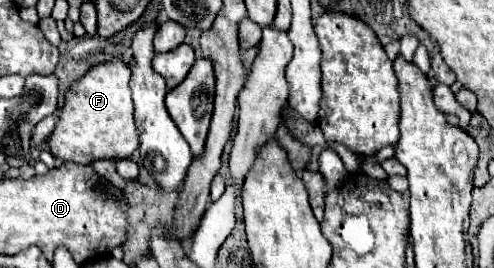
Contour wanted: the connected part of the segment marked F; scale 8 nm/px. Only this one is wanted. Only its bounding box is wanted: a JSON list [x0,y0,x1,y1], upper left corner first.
[46,60,140,164]

